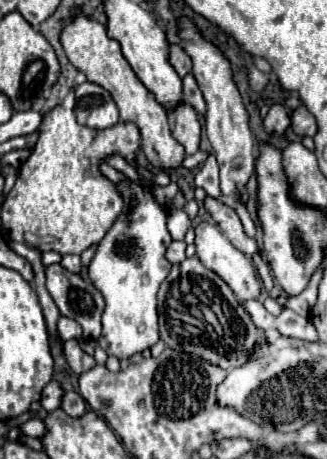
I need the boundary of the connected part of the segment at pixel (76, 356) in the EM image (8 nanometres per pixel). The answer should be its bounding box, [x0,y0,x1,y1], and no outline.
[60,341,96,375]

